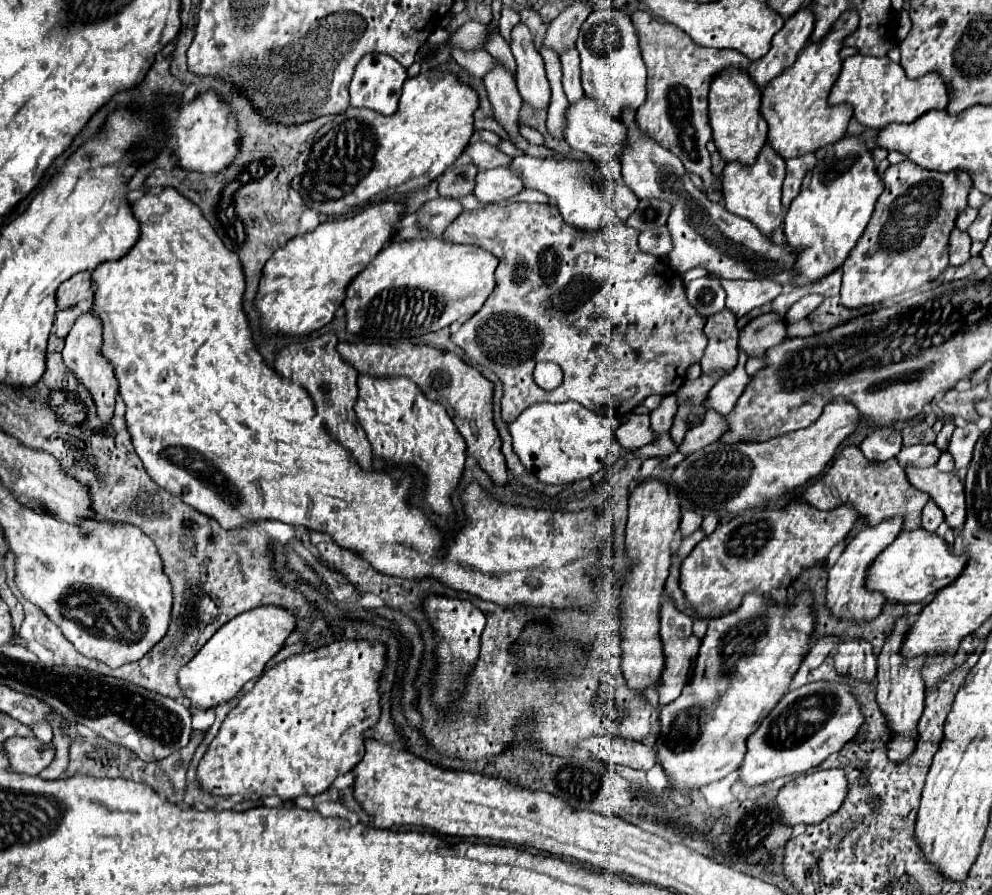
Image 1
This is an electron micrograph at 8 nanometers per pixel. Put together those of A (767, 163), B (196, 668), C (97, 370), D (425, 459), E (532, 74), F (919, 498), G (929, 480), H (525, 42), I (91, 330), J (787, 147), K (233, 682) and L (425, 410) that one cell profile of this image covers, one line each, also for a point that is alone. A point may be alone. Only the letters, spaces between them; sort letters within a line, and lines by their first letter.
A
B K
C I
D L
E H
F
G
J

